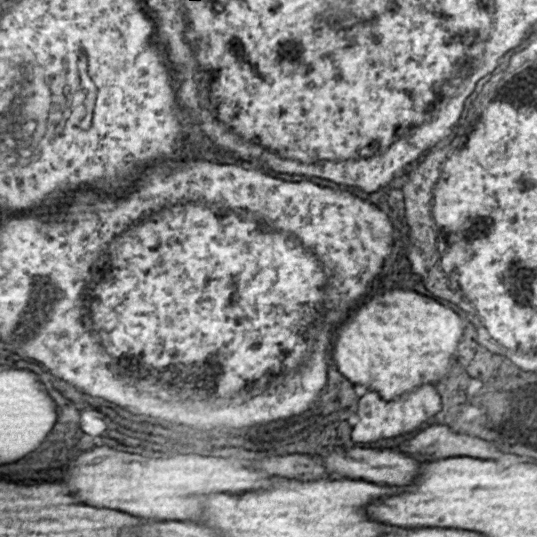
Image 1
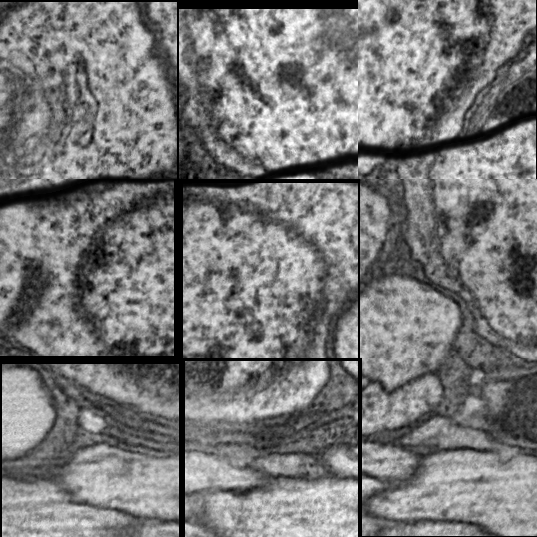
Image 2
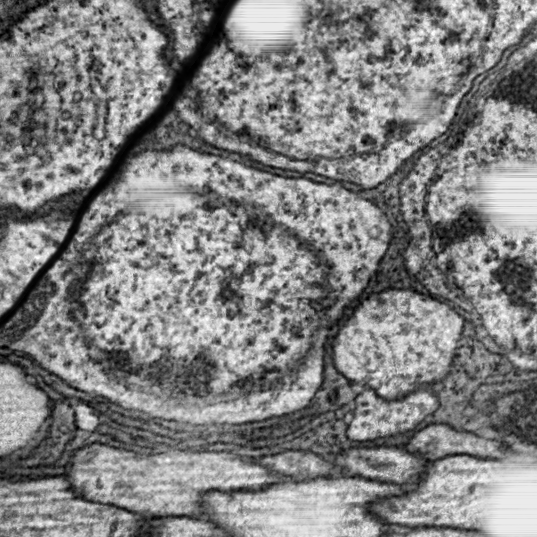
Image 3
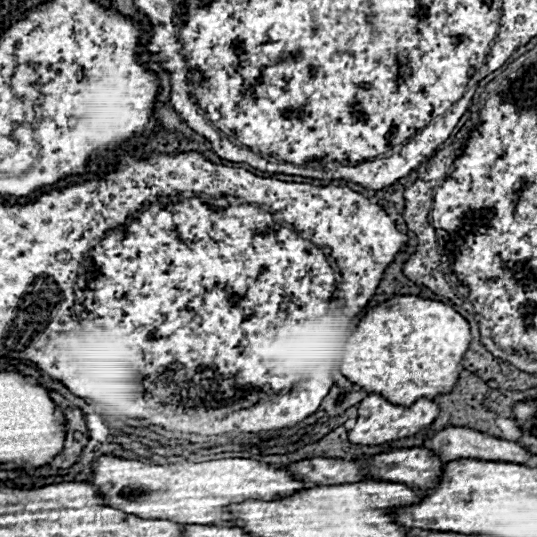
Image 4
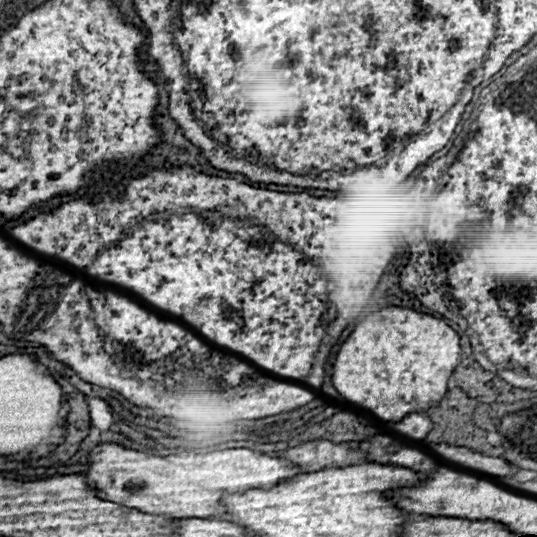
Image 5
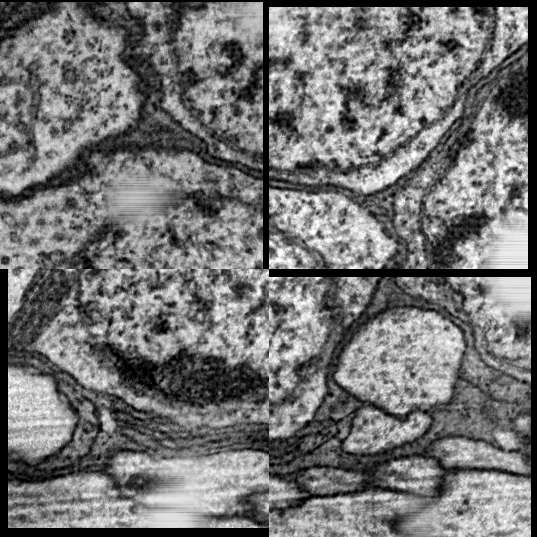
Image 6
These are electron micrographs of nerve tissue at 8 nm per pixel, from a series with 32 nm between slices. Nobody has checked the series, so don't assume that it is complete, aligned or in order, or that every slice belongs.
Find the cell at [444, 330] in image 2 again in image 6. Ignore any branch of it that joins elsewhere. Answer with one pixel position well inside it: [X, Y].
[405, 358]

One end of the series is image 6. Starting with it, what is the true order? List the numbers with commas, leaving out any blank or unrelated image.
6, 4, 5, 3, 1, 2

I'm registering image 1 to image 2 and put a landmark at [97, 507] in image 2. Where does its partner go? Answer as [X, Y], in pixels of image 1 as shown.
[96, 508]

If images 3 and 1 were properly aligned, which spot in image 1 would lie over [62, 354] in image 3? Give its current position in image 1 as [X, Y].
[71, 360]

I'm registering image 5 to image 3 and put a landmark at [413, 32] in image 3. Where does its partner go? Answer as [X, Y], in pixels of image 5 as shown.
[415, 39]

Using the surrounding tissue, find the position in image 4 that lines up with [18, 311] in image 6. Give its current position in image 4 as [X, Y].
[10, 320]

